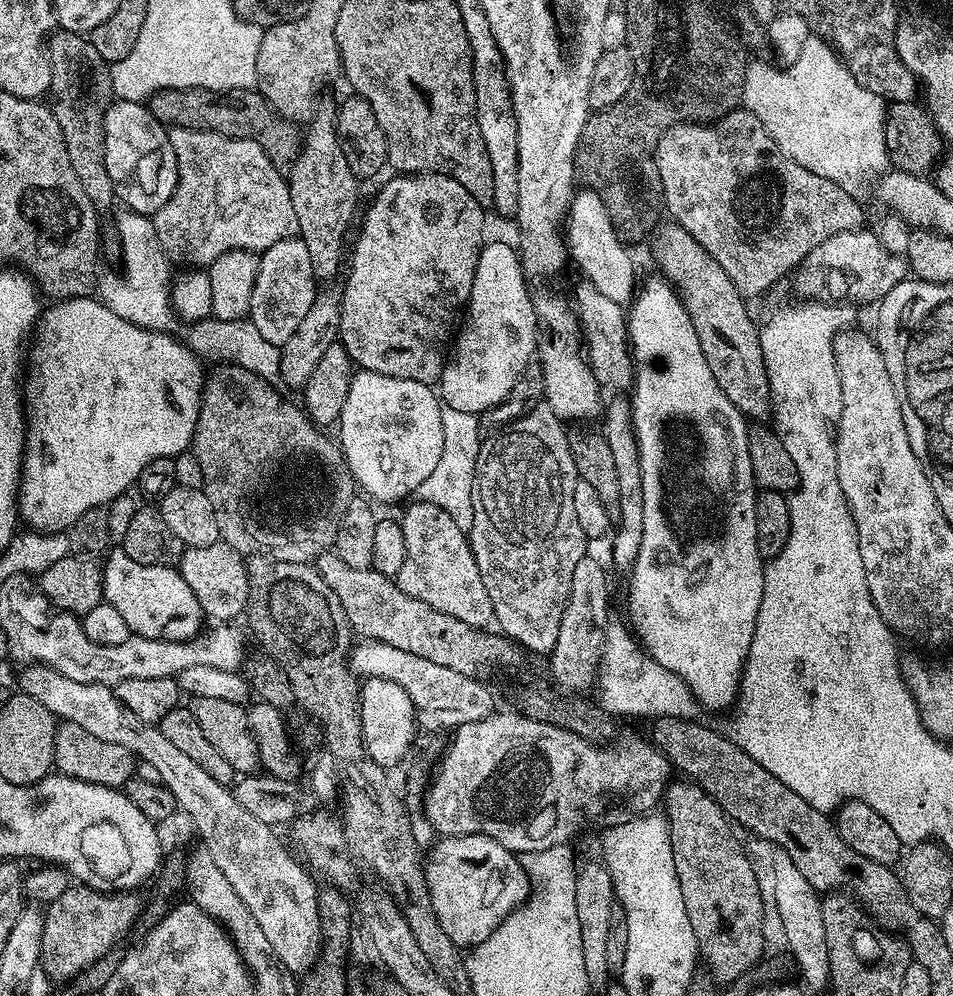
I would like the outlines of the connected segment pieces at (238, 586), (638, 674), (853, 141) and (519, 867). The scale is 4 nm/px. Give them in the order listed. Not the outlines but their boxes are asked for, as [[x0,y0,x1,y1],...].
[[178,542,248,622],[599,622,698,720],[741,34,890,201],[424,836,530,945]]

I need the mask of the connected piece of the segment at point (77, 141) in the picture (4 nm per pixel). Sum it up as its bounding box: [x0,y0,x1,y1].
[46,31,114,210]

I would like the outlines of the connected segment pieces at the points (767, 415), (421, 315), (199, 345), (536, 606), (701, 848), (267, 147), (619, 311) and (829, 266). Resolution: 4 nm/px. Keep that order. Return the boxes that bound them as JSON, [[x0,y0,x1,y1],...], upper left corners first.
[[656,222,773,422],[338,172,486,386],[98,210,276,379],[470,402,589,654],[662,778,764,978],[146,88,301,174],[572,280,634,389],[796,228,909,303]]

